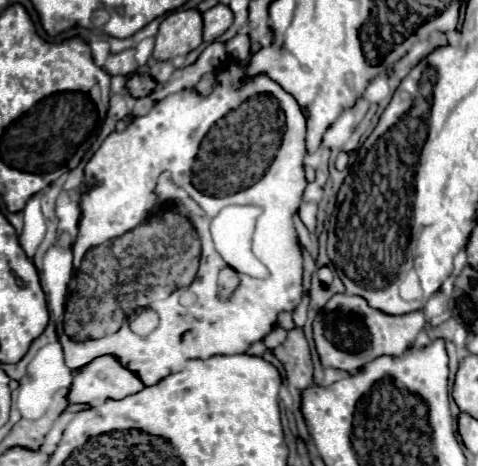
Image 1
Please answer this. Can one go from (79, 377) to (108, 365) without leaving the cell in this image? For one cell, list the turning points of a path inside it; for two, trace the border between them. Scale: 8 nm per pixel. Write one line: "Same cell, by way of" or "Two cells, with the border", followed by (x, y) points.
Same cell, by way of (94, 366)

